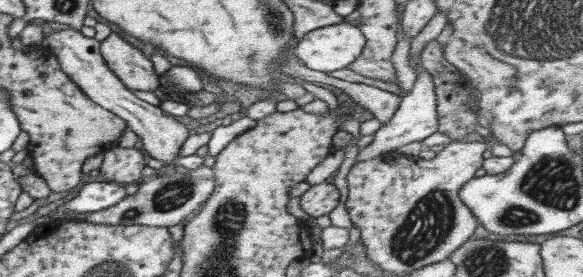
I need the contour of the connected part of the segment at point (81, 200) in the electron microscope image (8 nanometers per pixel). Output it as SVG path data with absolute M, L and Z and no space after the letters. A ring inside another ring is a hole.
M90 182L76 192L65 208L77 213L93 213L114 206L125 196L125 188L115 182Z

